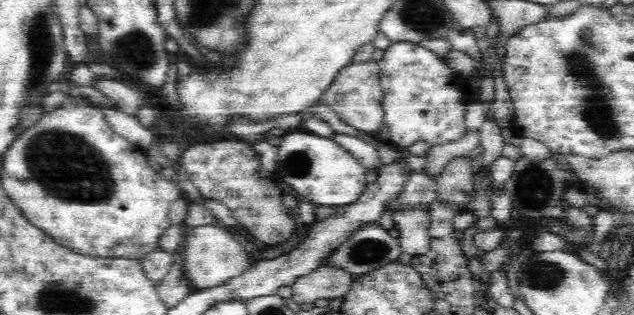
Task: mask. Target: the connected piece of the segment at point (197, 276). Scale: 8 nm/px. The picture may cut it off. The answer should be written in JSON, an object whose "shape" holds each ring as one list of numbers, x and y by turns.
{"shape":[[215,224,191,226,185,233,184,274,191,282,193,291,200,291,224,285,234,277,242,276,248,269,250,257,244,247,230,234,230,230]]}

